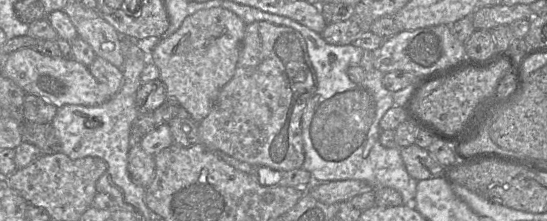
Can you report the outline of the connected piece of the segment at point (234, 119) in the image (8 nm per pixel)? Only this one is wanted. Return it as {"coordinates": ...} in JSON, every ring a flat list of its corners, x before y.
{"coordinates":[[259,21,246,25,244,39,236,70,232,79,220,90,209,114,198,123,199,142,212,151,222,151,235,159,252,166,266,166,279,171,290,171,301,168,304,163,304,140,302,134,302,116,306,103,316,89,316,73,310,61,304,37,288,26,274,25]]}

